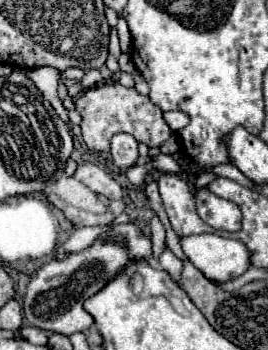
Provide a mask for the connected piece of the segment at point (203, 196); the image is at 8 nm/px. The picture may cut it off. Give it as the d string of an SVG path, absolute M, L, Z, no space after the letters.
M197 188L195 196L197 196L197 214L209 226L227 232L235 232L241 228L242 214L235 203L215 196L207 188Z

